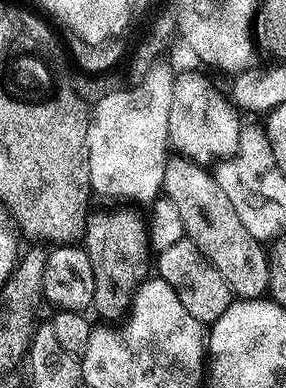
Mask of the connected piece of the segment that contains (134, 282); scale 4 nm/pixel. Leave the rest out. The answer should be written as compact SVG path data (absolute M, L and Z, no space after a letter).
M125 212L103 216L93 214L85 226L83 247L87 250L91 266L95 270L95 298L92 311L98 312L105 320L120 321L129 312L133 305L133 296L151 272L150 265L149 268L145 265L146 227L133 225L130 216Z

